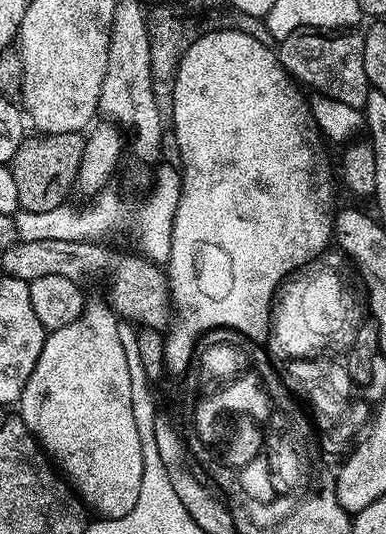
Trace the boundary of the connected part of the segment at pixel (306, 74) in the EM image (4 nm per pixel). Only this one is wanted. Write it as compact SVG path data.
M301 28L280 40L276 51L279 62L295 80L351 108L365 107L370 87L364 72L364 40L359 31Z

